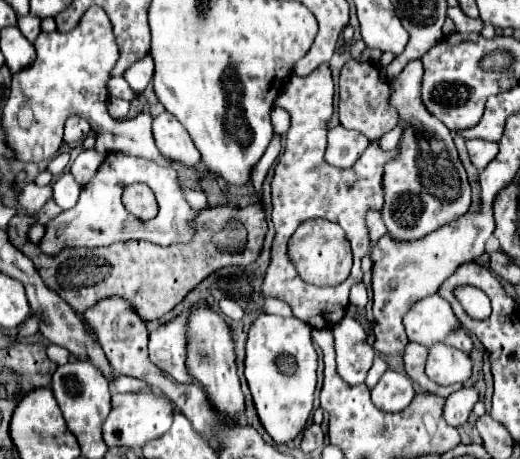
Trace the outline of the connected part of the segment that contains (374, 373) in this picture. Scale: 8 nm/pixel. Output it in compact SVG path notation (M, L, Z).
M377 355L365 379L365 384L370 390L378 383L387 369L389 369L389 365L386 360L381 355Z

